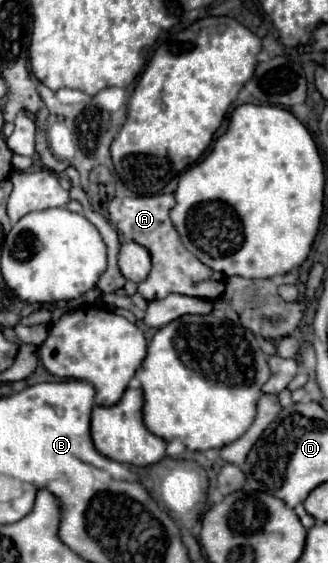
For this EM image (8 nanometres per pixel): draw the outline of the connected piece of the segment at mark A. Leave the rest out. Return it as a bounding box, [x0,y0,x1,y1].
[110,195,226,301]

